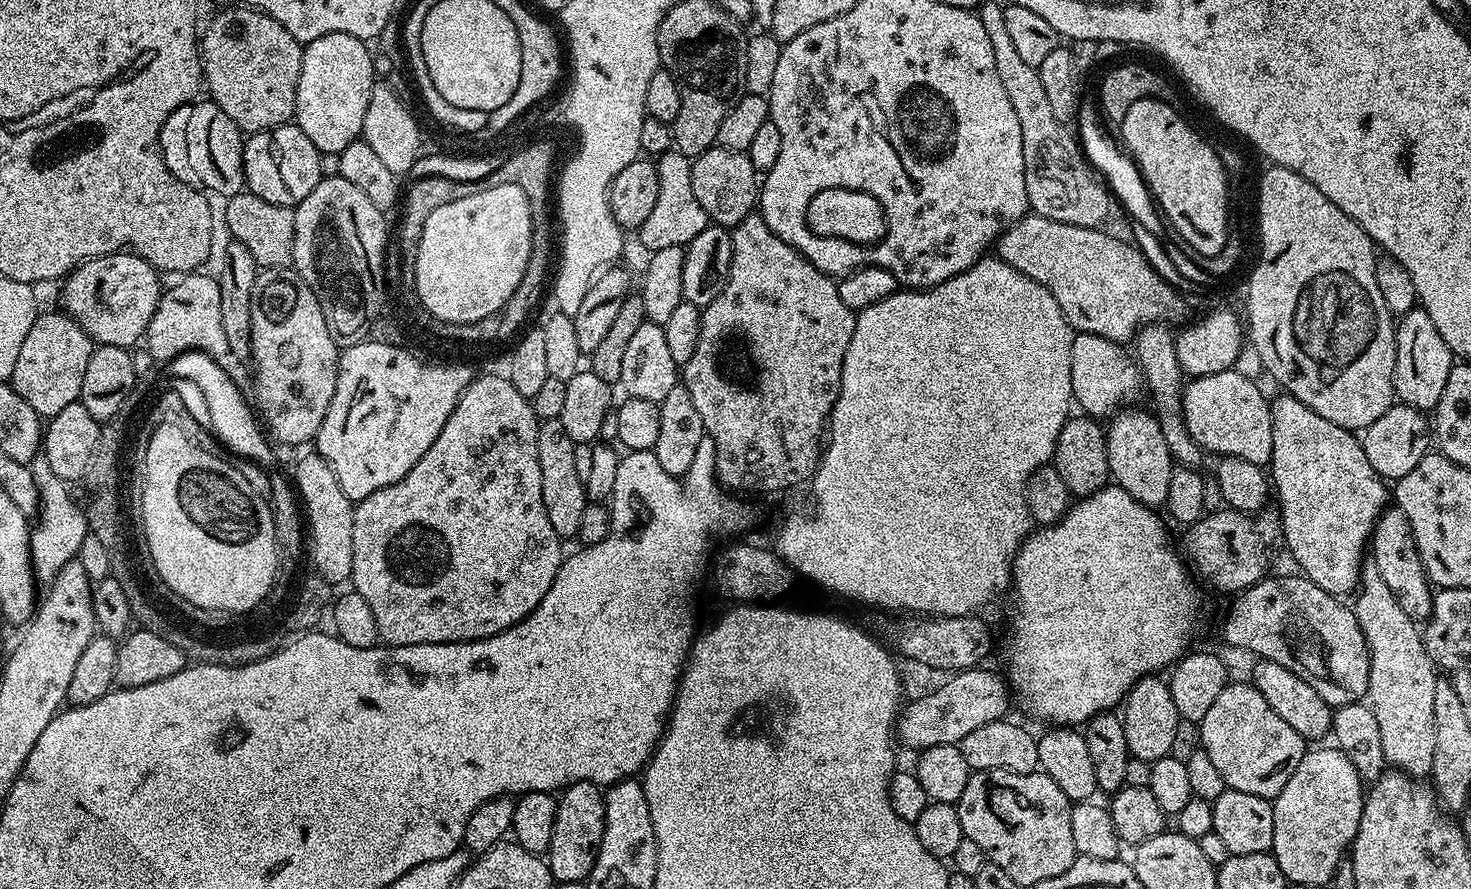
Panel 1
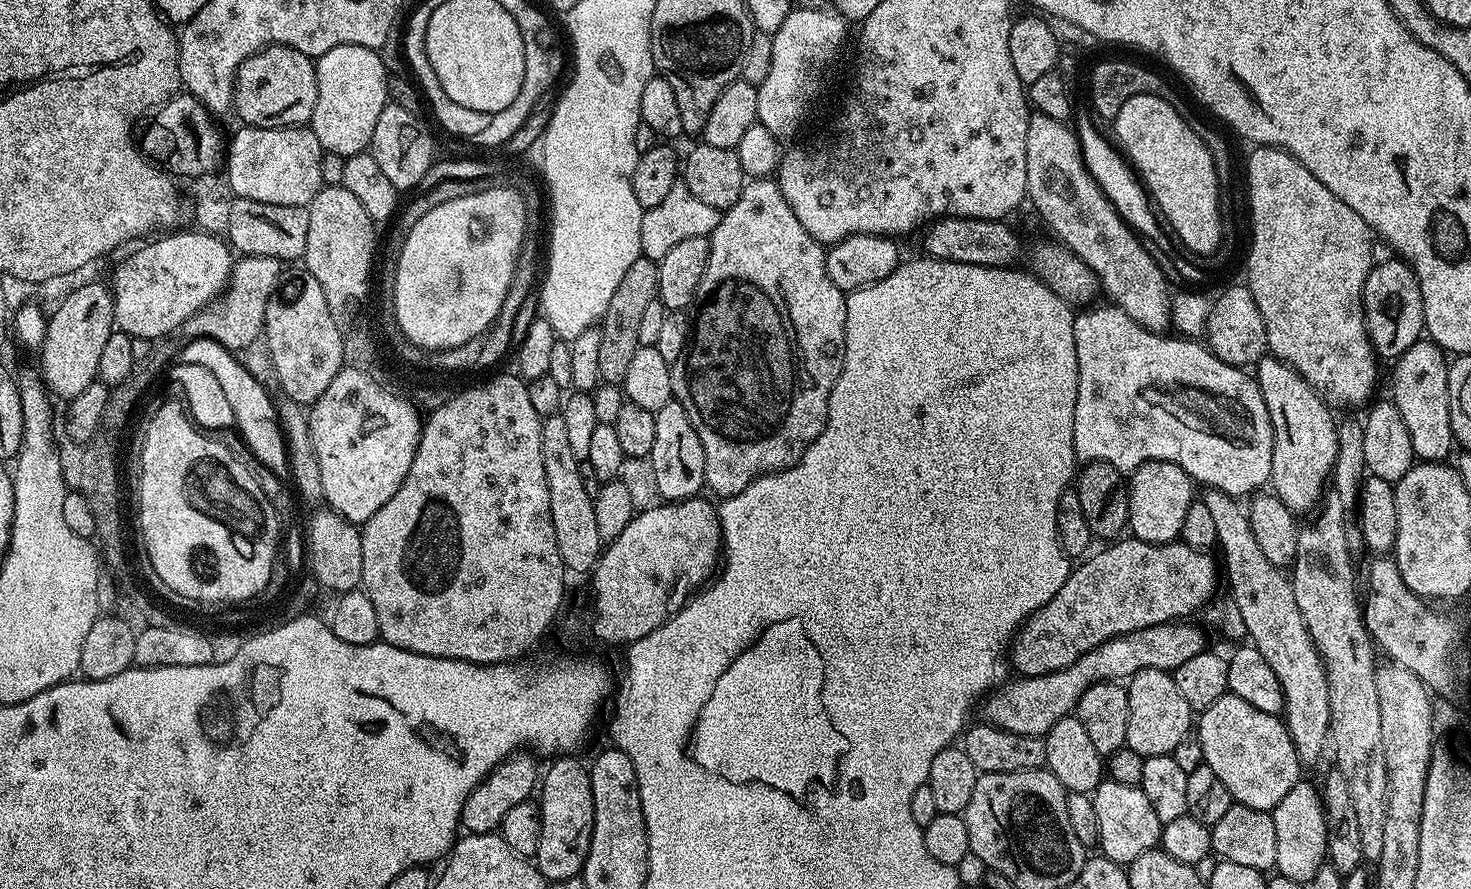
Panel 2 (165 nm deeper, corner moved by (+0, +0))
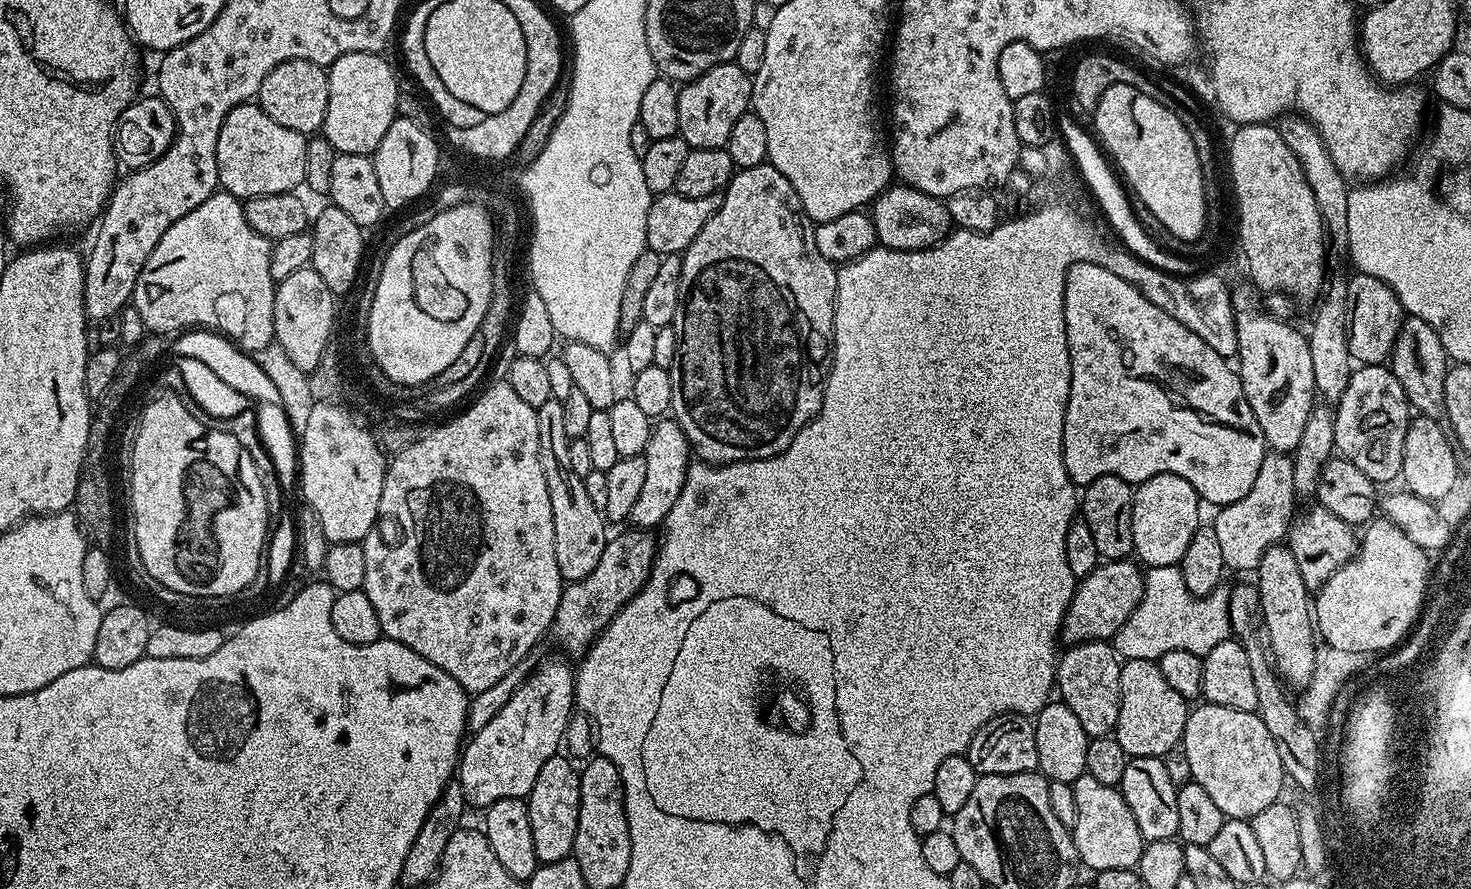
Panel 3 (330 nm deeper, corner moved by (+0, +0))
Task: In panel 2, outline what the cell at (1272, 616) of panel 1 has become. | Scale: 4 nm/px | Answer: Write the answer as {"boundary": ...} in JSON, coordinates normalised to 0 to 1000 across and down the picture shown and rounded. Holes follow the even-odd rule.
{"boundary":[[[809,700],[779,704],[776,709],[755,718],[749,722],[749,727],[744,727],[744,731],[736,736],[727,749],[719,756],[686,764],[668,789],[668,809],[677,819],[687,821],[689,826],[700,826],[709,830],[712,827],[717,812],[731,798],[731,791],[742,769],[764,767],[780,751],[799,757],[799,751],[804,749],[804,745],[819,732],[818,709],[806,701]]]}

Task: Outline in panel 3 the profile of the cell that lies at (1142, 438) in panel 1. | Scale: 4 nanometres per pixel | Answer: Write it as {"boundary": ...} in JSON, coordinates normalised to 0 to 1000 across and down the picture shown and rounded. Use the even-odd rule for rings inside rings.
{"boundary":[[[790,532],[773,543],[770,555],[772,629],[780,639],[801,636],[813,595],[816,593],[816,570],[817,564],[812,547],[806,538],[801,538],[801,533]]]}

